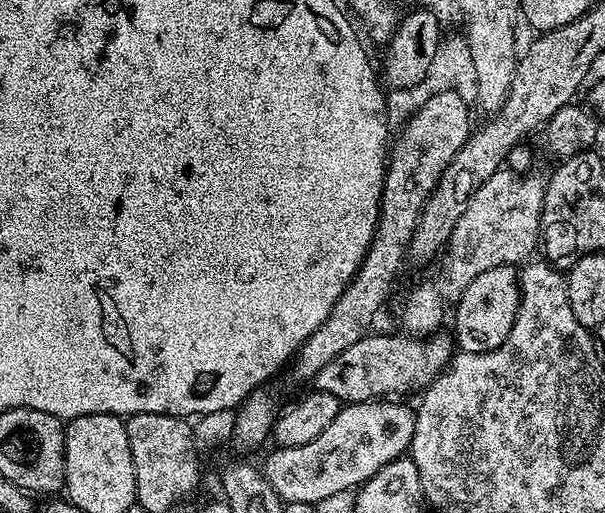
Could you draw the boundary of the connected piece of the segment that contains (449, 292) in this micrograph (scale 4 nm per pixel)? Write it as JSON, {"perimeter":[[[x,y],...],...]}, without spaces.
{"perimeter":[[[510,170],[494,172],[479,189],[469,198],[469,206],[465,206],[465,214],[457,218],[457,226],[453,226],[451,241],[448,242],[443,260],[443,284],[441,292],[448,301],[458,301],[463,291],[477,278],[477,274],[485,274],[485,270],[493,270],[493,266],[509,264],[519,266],[528,259],[531,251],[540,247],[539,223],[543,213],[543,199],[547,185],[544,177],[536,174],[516,174]]]}

